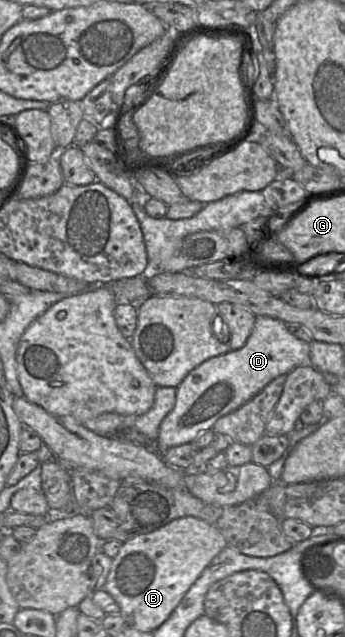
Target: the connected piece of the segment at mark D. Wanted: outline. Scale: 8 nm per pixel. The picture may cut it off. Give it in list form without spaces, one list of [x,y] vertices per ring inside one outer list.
[[[256,316],[253,330],[242,348],[204,361],[179,384],[175,406],[160,424],[156,452],[161,455],[171,447],[191,443],[200,433],[212,429],[220,417],[251,400],[276,377],[309,364],[309,357],[310,344],[291,334],[284,321]]]

